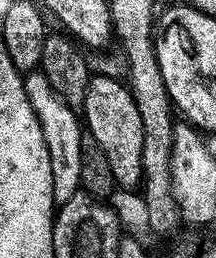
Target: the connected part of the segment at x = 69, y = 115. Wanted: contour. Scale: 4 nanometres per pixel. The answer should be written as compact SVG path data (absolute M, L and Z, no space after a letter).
M41 69L29 72L25 76L24 82L28 101L40 121L40 129L44 133L44 141L48 145L48 153L52 161L54 202L61 205L67 203L80 190L82 181L80 177L80 137L84 133L84 127L80 122L79 112L65 103Z

